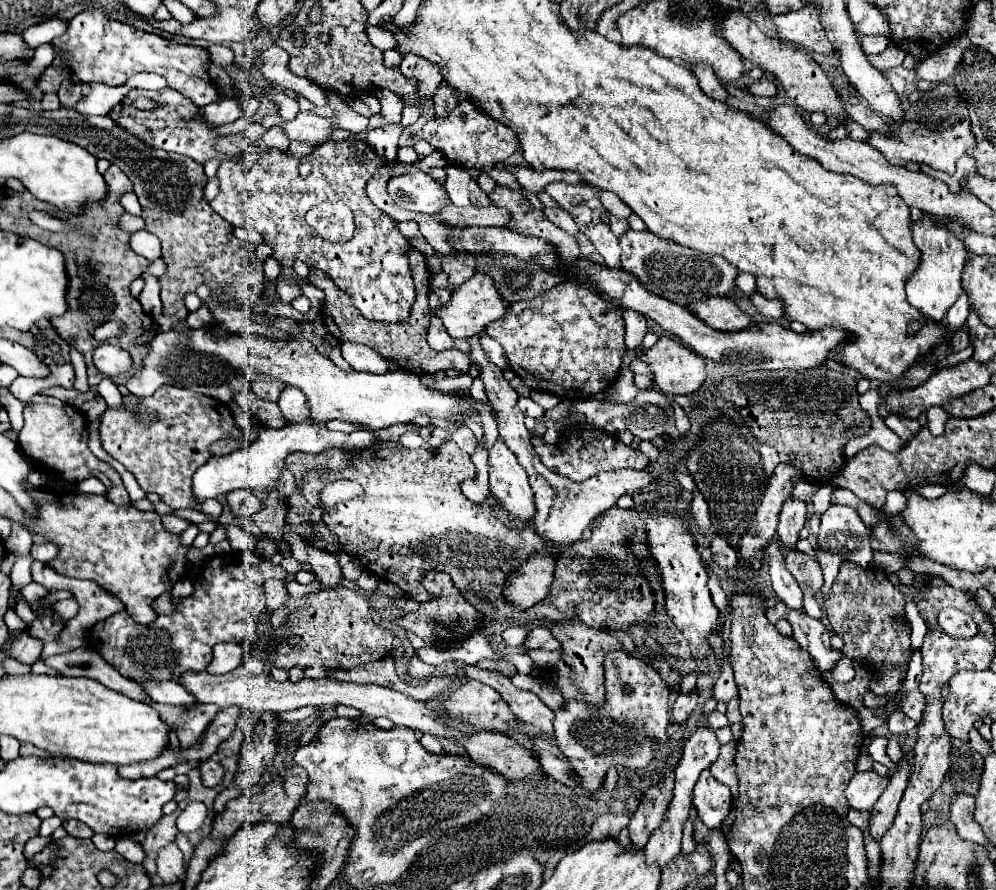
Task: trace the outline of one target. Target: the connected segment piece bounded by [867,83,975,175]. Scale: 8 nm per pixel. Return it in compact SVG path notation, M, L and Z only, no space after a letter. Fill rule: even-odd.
M947 83L923 91L921 99L905 109L903 119L889 121L887 129L891 131L891 137L879 131L869 131L867 143L873 145L879 153L883 153L885 159L897 167L905 167L907 163L919 163L919 165L925 163L931 165L933 169L941 169L953 175L957 159L963 157L965 151L975 143L965 101L961 101L957 89Z

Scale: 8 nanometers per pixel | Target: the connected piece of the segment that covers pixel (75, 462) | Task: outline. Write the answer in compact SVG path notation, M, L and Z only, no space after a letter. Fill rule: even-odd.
M29 403L23 409L23 417L25 417L25 425L19 431L19 447L25 455L29 455L29 459L33 463L37 463L37 467L59 473L61 479L65 479L67 483L79 483L79 481L87 479L91 475L91 471L99 471L105 477L111 477L113 487L107 491L107 497L116 505L130 504L130 497L123 487L119 473L89 451L87 423L83 419L83 413L77 407L71 407L71 405L53 407L53 405L31 405Z

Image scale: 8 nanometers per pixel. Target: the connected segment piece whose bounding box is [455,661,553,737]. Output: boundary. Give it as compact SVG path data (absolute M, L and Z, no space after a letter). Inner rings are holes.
M461 661L455 663L455 669L463 669L467 679L475 679L481 681L489 687L493 687L495 691L501 693L501 697L505 699L505 703L509 705L511 713L521 719L527 725L533 725L535 729L547 733L549 737L553 735L553 711L531 691L521 691L517 689L509 677L501 675L499 671L485 671L479 669L477 665L465 665Z

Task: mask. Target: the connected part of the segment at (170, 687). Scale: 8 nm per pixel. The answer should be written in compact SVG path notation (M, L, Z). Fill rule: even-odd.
M135 681L153 701L159 703L167 703L167 705L179 705L179 707L193 707L197 703L197 699L193 699L193 695L189 695L181 685L177 685L175 681Z

